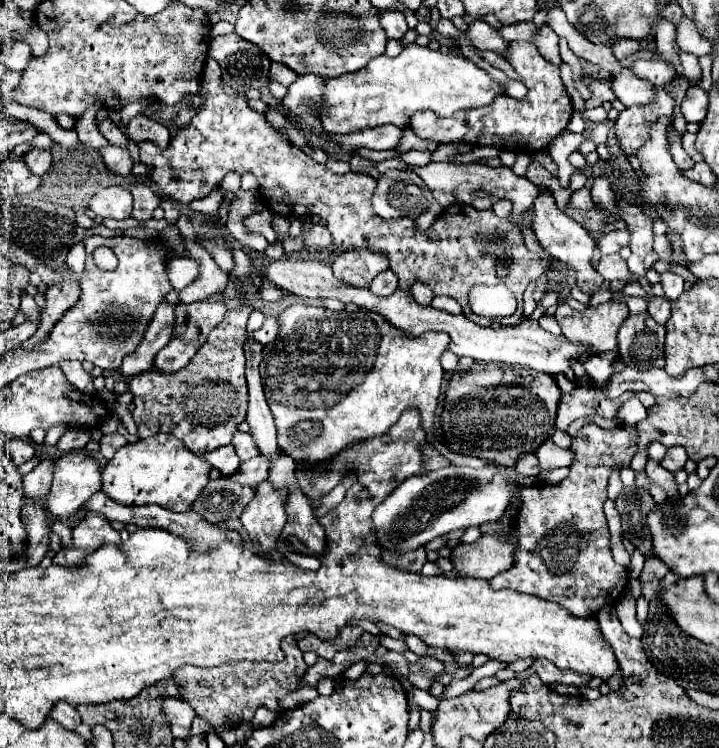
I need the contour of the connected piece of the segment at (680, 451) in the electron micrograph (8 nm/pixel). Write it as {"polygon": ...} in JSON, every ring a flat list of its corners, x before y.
{"polygon":[[676,446,676,448,670,448,662,460,662,466,670,472,678,472,682,470,686,464,686,458,684,458,684,448,682,446]]}

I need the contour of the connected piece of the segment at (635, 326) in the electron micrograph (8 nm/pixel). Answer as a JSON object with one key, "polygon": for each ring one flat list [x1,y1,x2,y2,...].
{"polygon":[[646,312,628,316,618,332,618,352,626,364,638,370,664,366,664,326,656,324]]}

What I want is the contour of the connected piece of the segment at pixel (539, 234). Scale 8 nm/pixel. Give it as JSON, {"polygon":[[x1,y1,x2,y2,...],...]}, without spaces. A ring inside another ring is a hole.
{"polygon":[[542,194,536,198,534,202,534,222,532,222,532,228,536,232,536,238,538,242,542,244,542,248,554,256,558,262,566,264,568,268,572,268,576,272,576,284,588,292,588,294,594,294,602,288,604,284,604,278,602,274,592,266,592,256,594,256,594,250,596,250,596,242,592,240,592,236,588,236,588,232,584,232,584,228,580,228,580,224,576,224,576,220,564,216,564,212,560,212,554,204,554,198,550,194]]}

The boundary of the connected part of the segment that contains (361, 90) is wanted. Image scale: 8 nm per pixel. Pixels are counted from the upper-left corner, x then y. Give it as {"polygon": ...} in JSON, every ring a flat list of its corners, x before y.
{"polygon":[[410,44,404,46,396,58,382,54,358,72,326,78,316,114,328,134,362,132,364,128,376,128,382,124,394,124,404,130,404,124,408,124,418,110,432,110,446,118,458,110,486,106,502,92,502,86,472,60,452,52,444,54]]}

